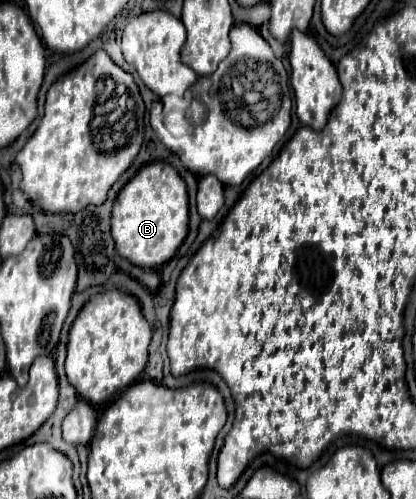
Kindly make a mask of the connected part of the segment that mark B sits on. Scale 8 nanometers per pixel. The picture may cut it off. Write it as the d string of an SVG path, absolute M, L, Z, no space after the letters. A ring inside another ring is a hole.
M163 161L143 165L139 173L119 191L111 211L111 233L119 255L129 259L133 265L147 269L159 269L175 255L187 235L187 223L187 185L177 169Z

